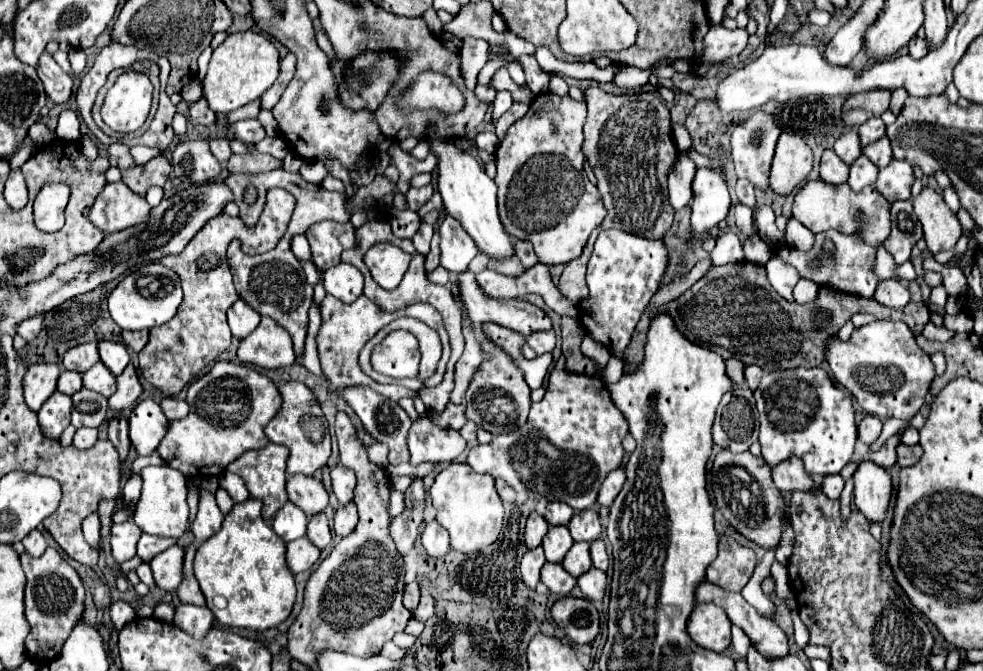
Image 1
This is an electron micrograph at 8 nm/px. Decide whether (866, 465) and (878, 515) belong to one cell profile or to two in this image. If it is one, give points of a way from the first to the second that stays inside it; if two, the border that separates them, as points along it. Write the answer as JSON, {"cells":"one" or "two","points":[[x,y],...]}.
{"cells":"one","points":[[869,505]]}

